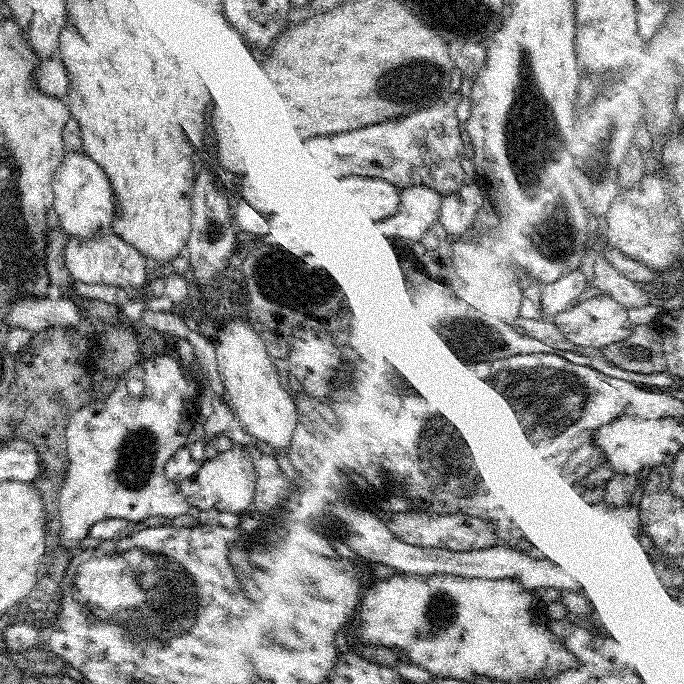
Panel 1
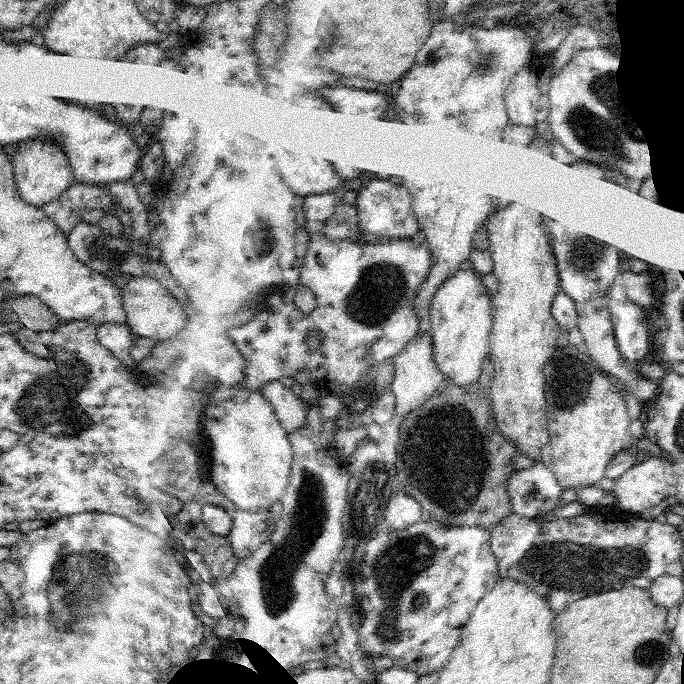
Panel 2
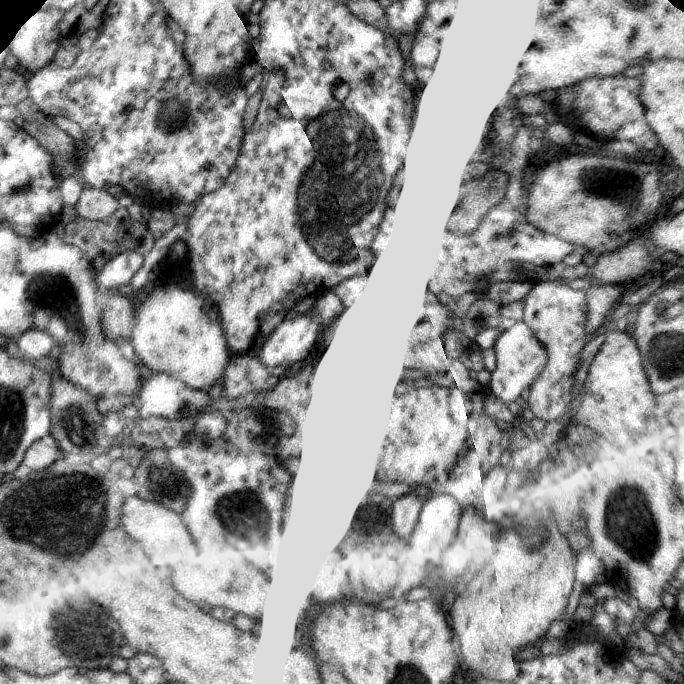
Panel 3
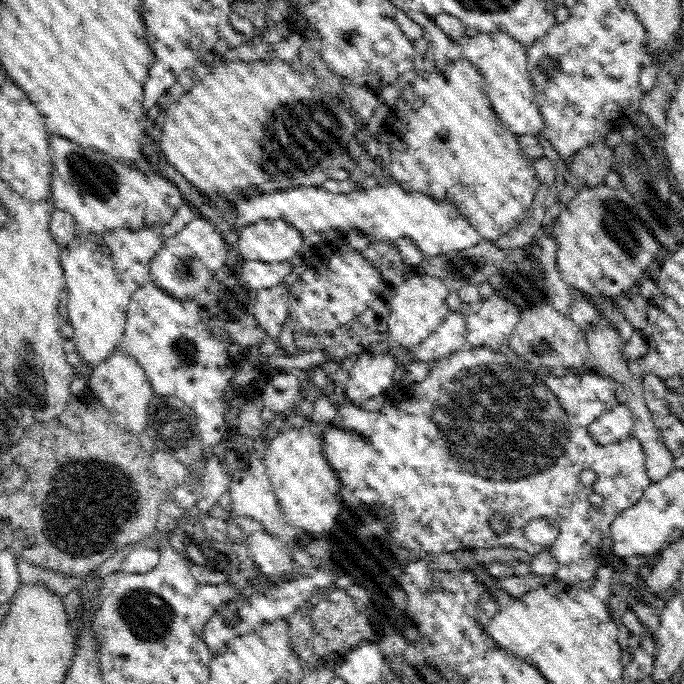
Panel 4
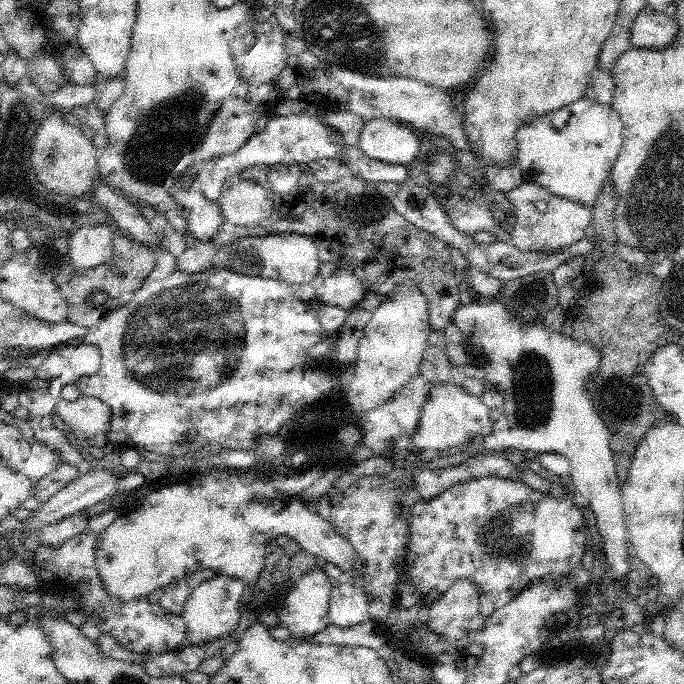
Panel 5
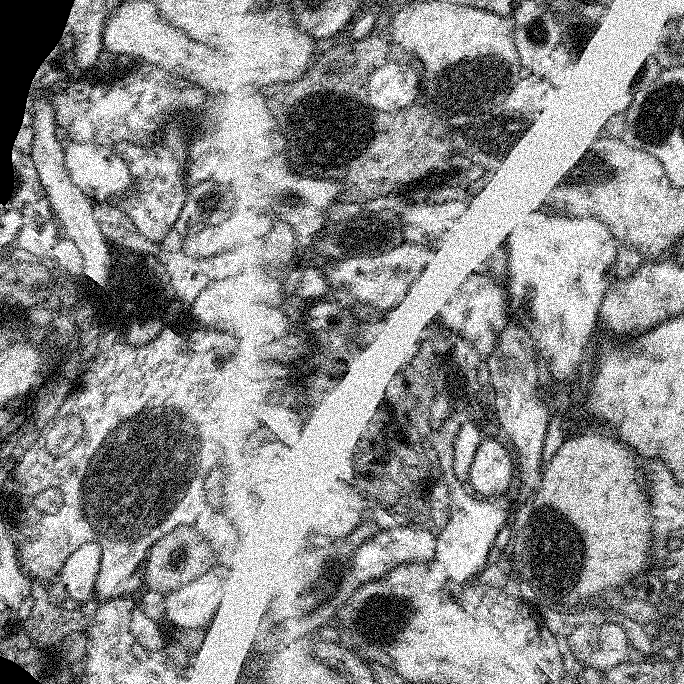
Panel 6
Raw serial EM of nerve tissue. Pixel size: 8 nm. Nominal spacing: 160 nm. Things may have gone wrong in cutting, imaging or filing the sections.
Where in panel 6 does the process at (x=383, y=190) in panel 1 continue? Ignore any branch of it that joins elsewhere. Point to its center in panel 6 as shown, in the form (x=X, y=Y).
(x=491, y=471)

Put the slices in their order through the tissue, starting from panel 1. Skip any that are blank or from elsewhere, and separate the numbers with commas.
1, 5, 6, 4, 3, 2

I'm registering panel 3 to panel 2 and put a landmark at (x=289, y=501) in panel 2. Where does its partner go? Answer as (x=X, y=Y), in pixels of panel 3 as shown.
(x=109, y=345)

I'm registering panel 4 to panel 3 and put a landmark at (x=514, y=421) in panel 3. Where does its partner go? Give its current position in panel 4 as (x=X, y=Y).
(x=378, y=185)

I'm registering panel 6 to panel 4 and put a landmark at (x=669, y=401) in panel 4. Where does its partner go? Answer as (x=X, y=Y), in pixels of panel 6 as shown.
(x=74, y=635)

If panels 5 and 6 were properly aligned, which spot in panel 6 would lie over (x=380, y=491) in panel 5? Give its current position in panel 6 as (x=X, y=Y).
(x=154, y=268)

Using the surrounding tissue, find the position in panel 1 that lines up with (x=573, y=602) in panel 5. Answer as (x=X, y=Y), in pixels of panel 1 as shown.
(x=83, y=659)

